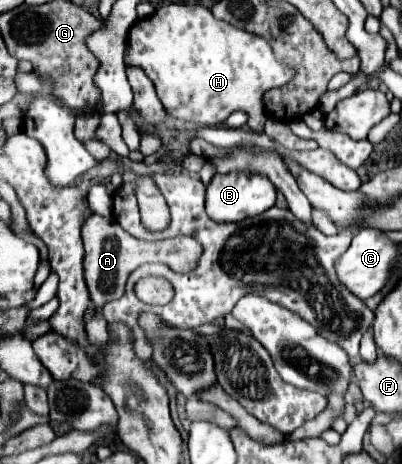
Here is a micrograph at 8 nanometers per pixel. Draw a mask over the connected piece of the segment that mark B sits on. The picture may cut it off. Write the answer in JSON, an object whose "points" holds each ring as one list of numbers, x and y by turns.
{"points":[[252,172,238,174,216,174,206,186,206,214,216,222,238,222,252,216,258,216,274,206,276,188,268,182,266,176]]}

